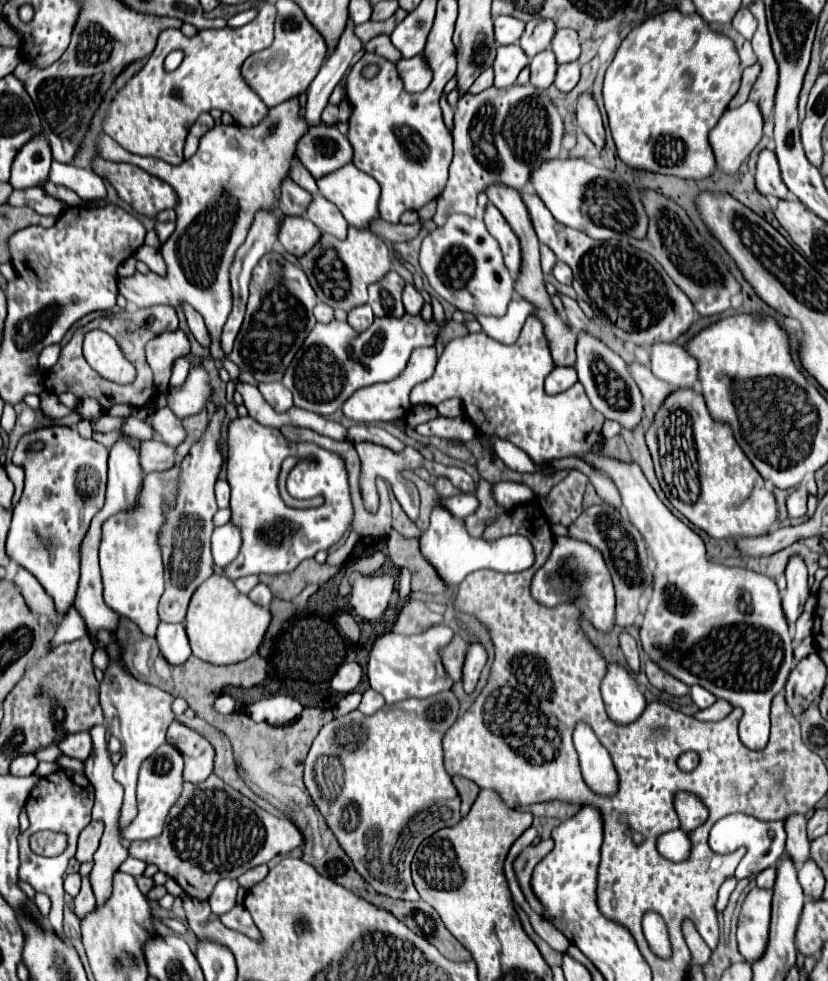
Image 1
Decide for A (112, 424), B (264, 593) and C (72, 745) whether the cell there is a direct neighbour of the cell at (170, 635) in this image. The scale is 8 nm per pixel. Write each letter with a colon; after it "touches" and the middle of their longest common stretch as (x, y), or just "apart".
A: apart
B: apart
C: apart

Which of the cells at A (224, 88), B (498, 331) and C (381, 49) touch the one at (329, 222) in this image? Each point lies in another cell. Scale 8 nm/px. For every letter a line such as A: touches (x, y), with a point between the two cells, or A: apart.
A: apart
B: apart
C: apart

